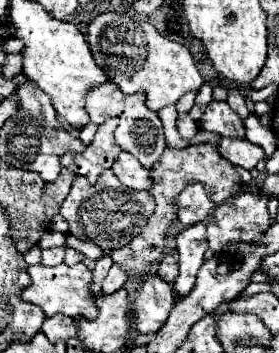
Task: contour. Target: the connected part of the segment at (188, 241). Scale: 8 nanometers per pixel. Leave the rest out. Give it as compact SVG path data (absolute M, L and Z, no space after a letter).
M194 224L190 228L184 228L184 232L176 236L176 250L178 250L180 274L174 282L174 292L176 298L184 298L188 296L188 292L192 292L196 284L196 272L204 262L204 252L208 250L204 224Z

